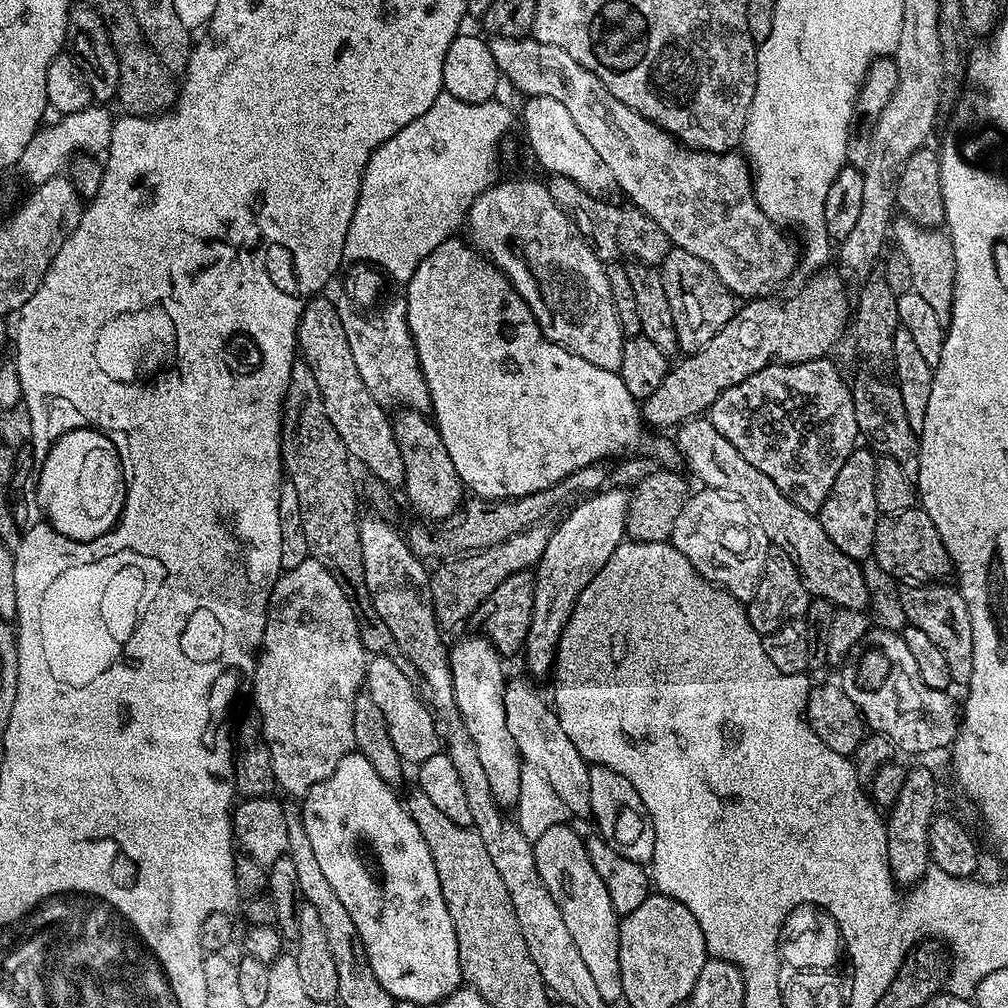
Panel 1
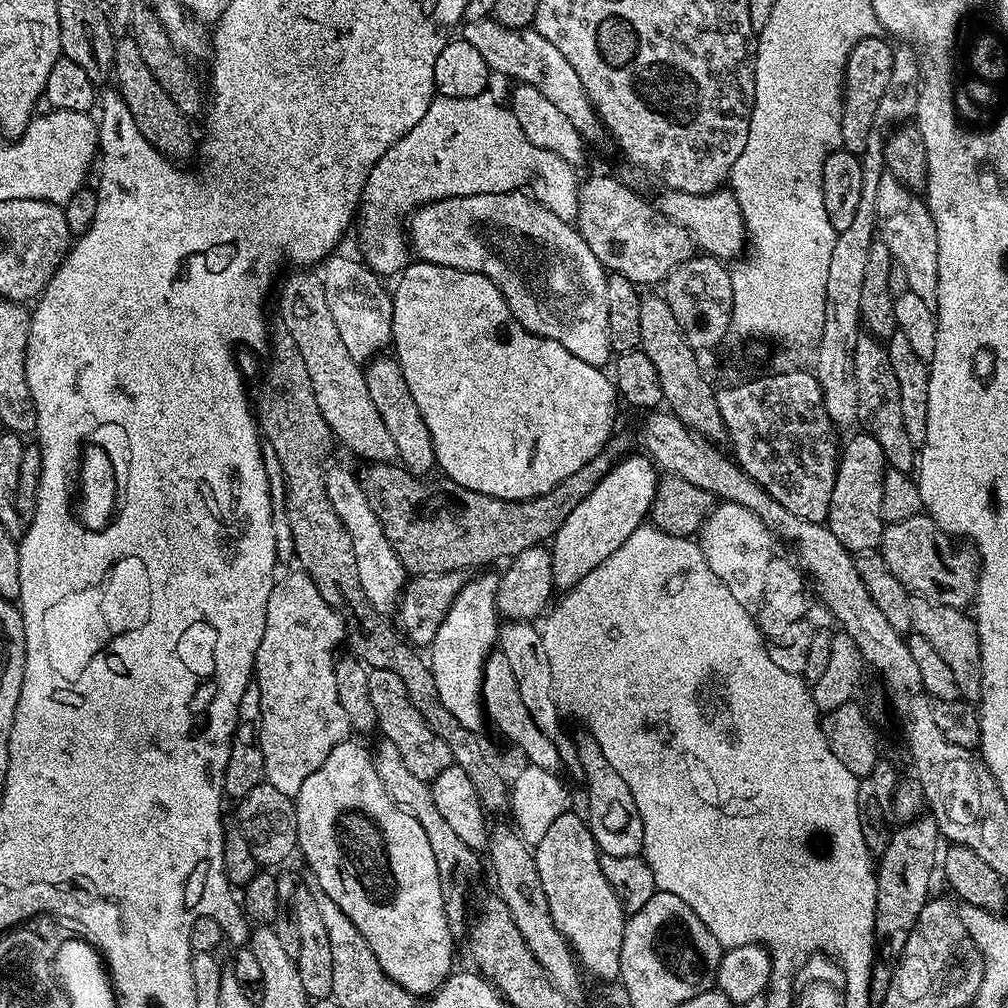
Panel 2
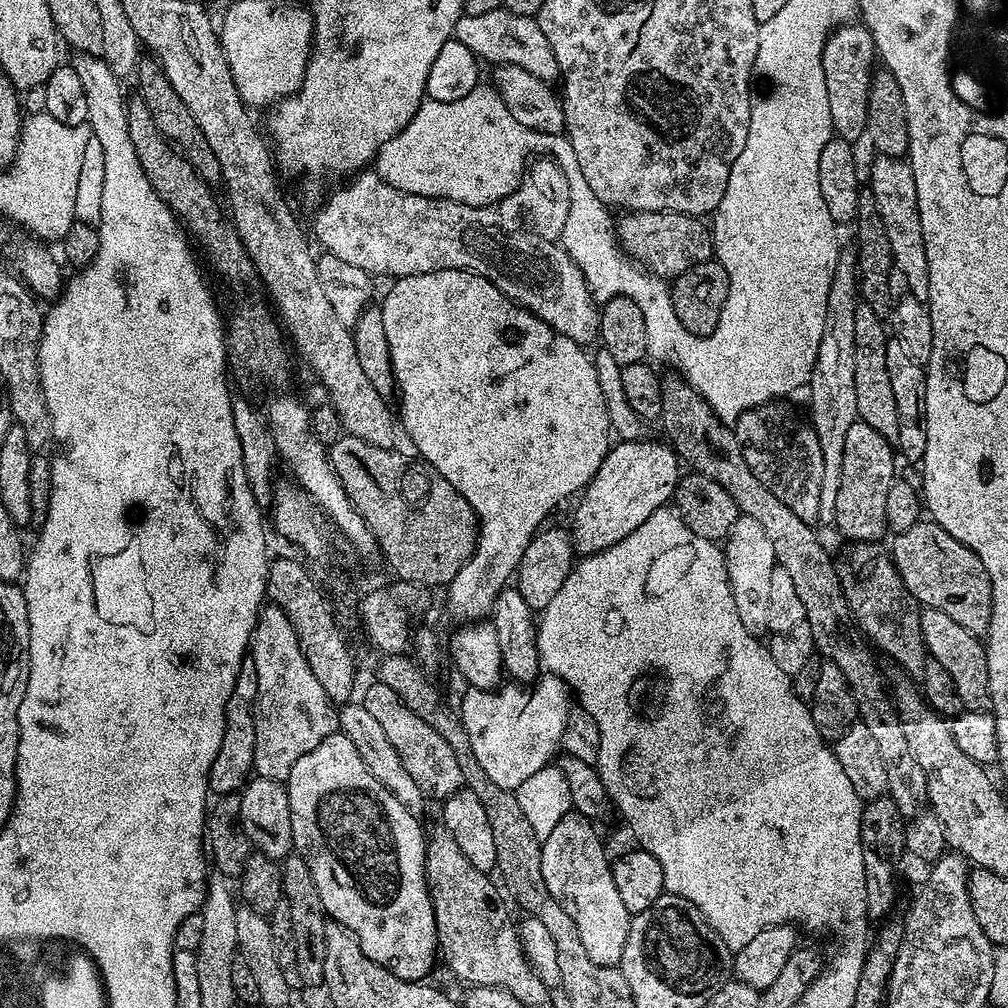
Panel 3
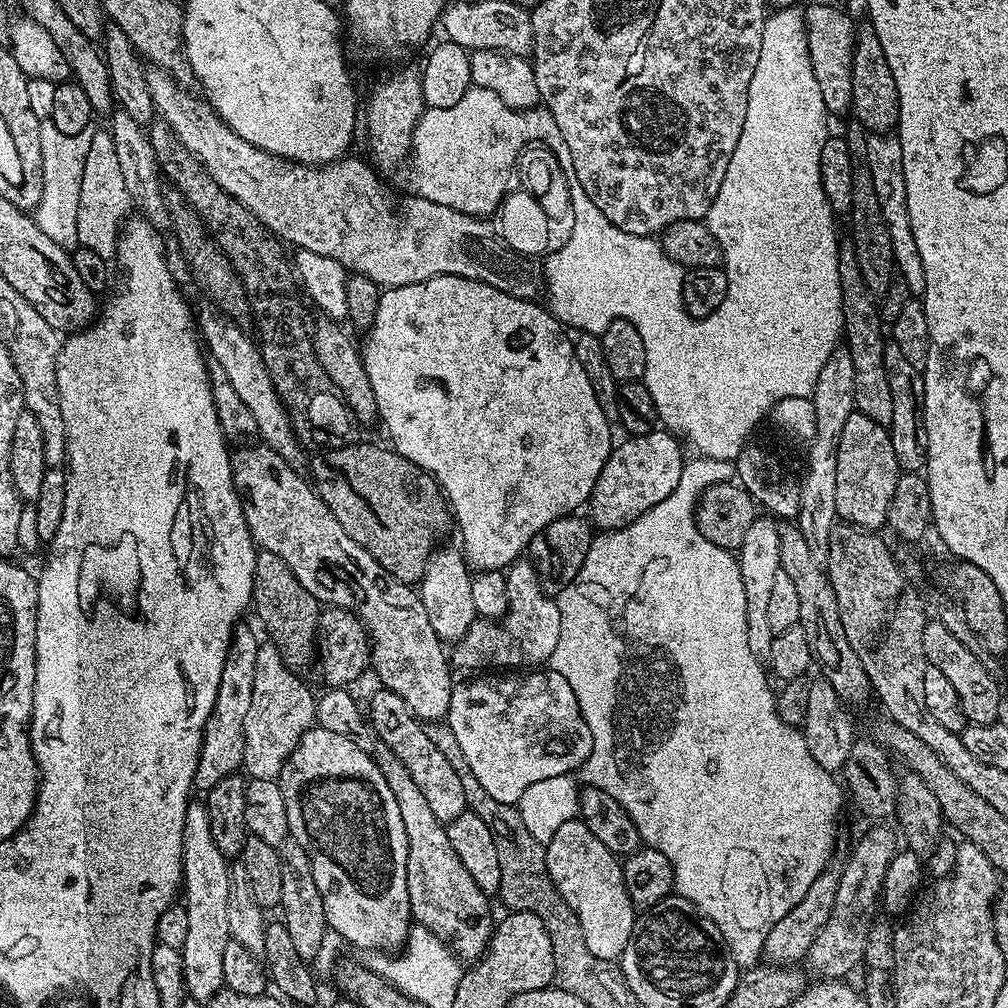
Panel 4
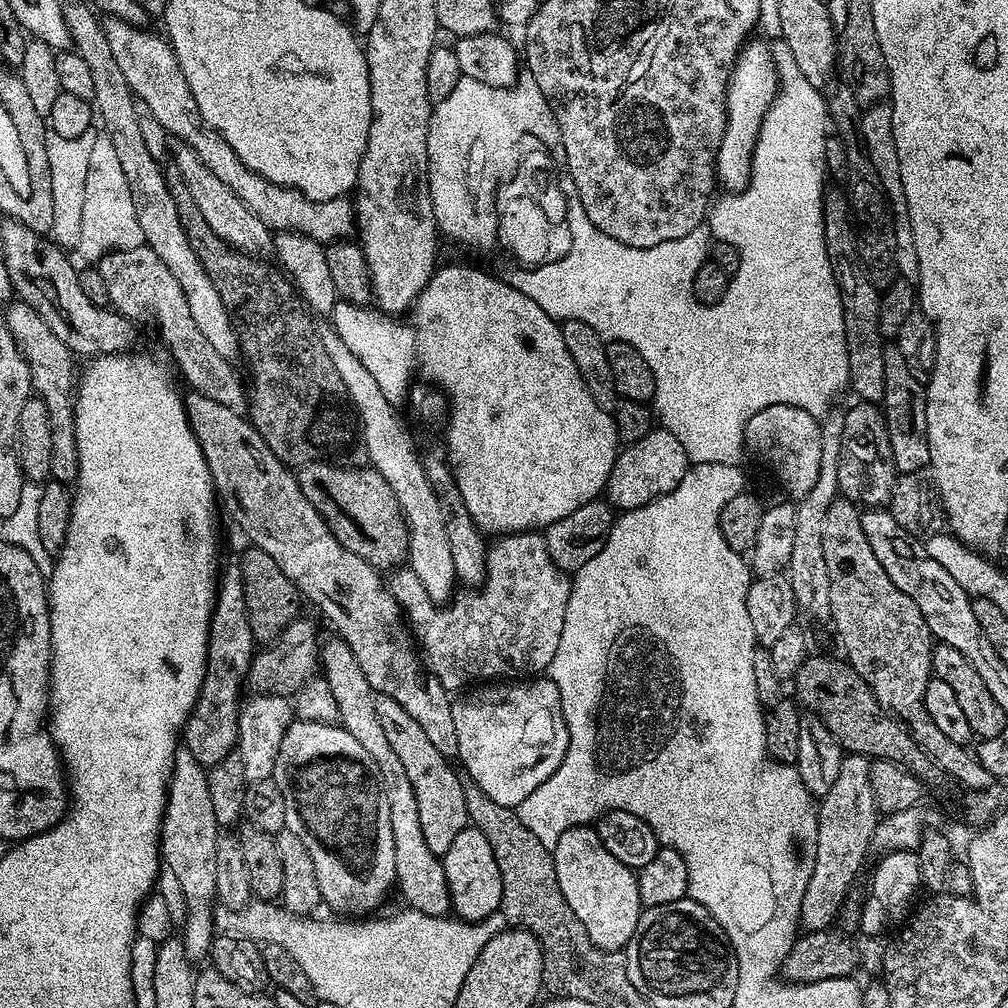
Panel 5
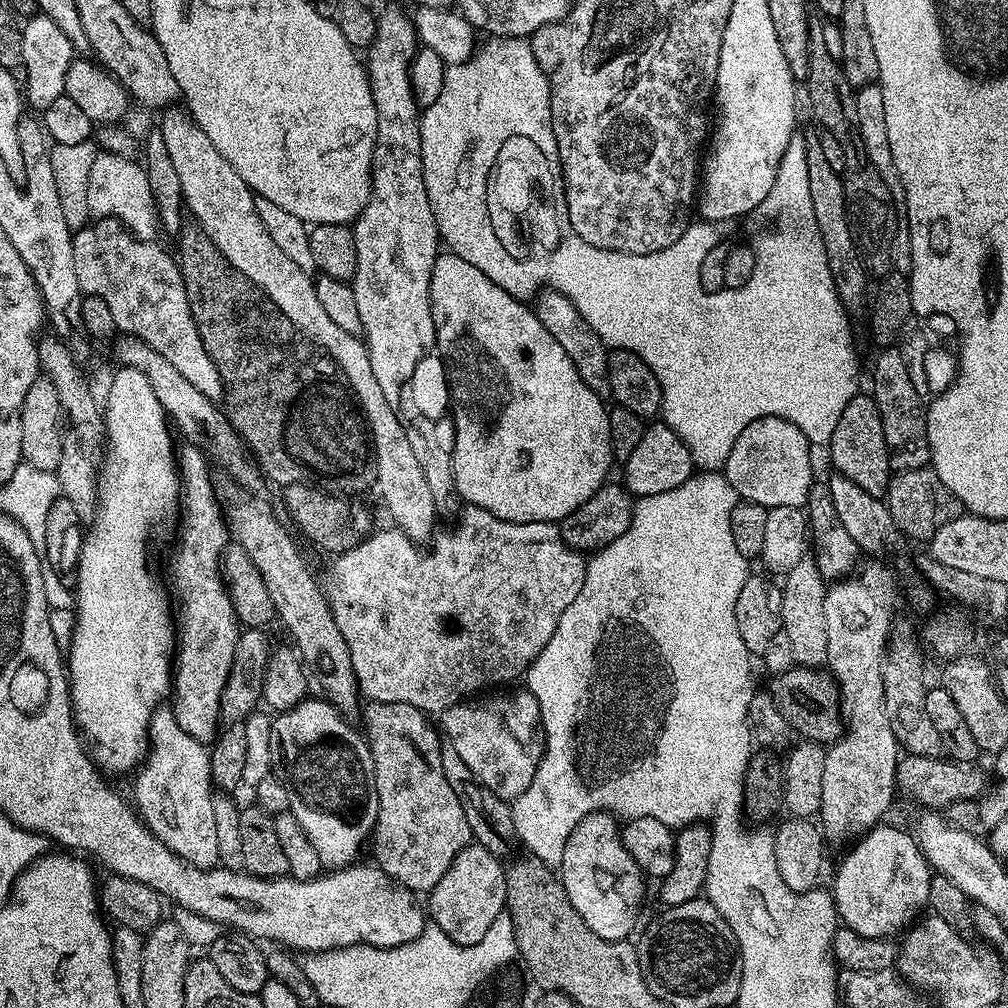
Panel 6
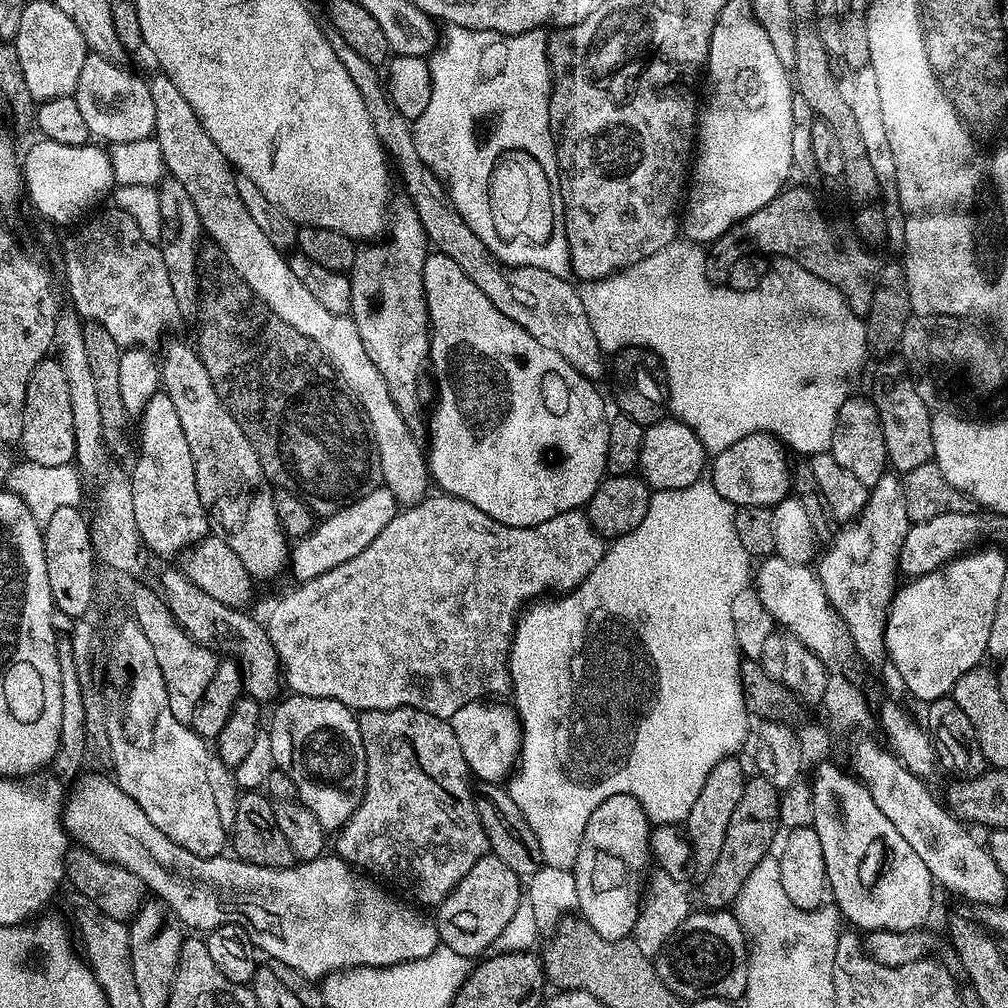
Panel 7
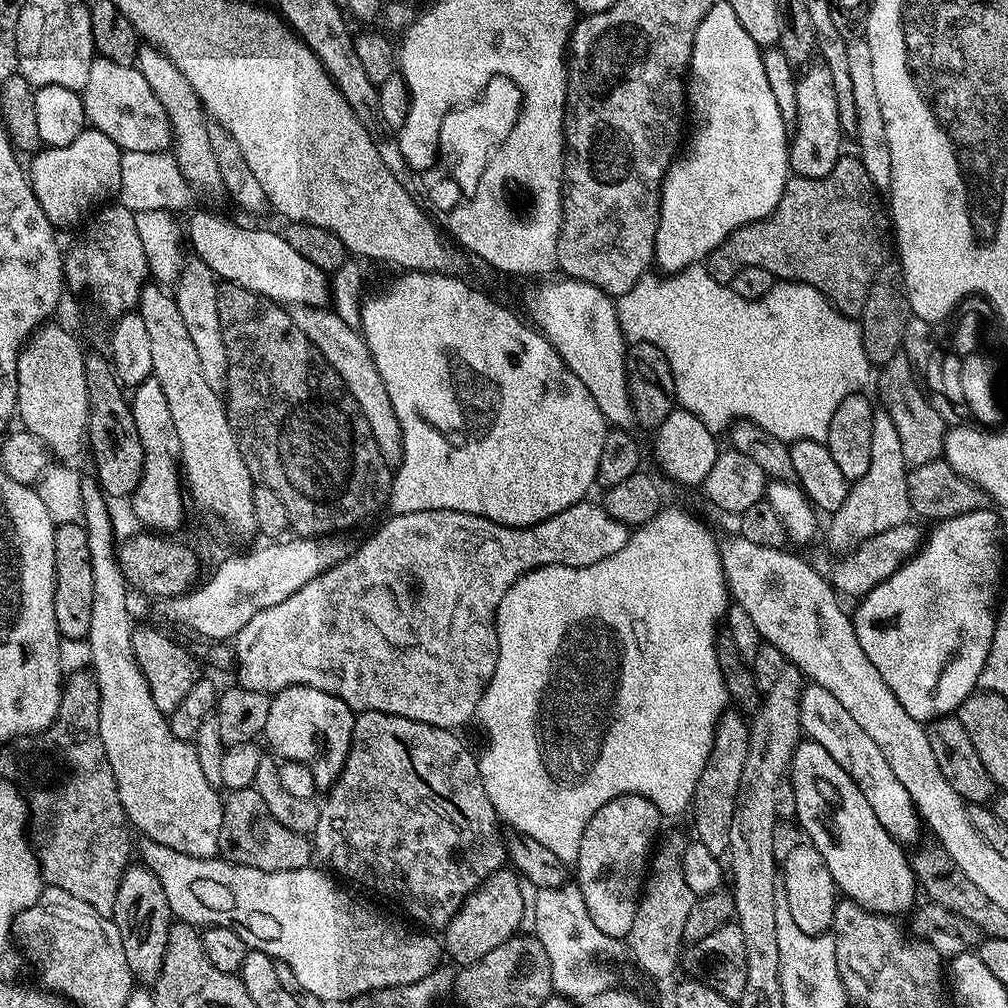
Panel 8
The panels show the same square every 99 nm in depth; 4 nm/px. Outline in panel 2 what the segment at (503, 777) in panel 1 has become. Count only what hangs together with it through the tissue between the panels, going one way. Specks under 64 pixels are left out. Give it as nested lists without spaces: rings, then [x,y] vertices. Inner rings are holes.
[[[492,570],[476,574],[472,581],[465,583],[459,594],[454,598],[442,626],[438,626],[438,634],[434,634],[430,645],[430,667],[434,674],[434,682],[438,682],[438,698],[442,698],[442,706],[462,722],[470,730],[480,732],[486,724],[486,711],[482,693],[484,690],[484,665],[498,644],[498,613],[496,610],[496,595],[498,594],[499,575]]]

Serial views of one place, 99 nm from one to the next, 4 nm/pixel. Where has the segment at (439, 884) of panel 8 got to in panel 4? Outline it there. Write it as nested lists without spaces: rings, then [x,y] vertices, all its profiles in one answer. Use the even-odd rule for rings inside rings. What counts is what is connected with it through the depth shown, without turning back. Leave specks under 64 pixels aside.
[[[380,686],[377,689],[377,692],[369,698],[368,704],[366,700],[366,716],[375,739],[377,736],[383,747],[394,750],[394,754],[402,758],[402,766],[410,770],[410,778],[414,778],[430,810],[434,810],[434,818],[438,818],[447,826],[454,818],[458,818],[458,814],[462,814],[468,808],[466,790],[462,790],[458,770],[454,770],[454,766],[450,766],[450,761],[446,759],[446,754],[442,754],[442,750],[438,750],[434,742],[430,742],[424,724],[417,720],[406,706],[406,702],[402,702],[402,698],[398,698],[398,694],[394,694],[389,688]]]

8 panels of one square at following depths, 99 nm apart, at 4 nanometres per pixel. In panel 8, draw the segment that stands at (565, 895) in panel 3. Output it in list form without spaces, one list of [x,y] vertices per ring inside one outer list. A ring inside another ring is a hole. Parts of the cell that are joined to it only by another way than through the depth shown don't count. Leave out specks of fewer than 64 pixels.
[[[634,795],[619,796],[606,802],[606,806],[602,806],[594,818],[586,822],[578,858],[574,862],[574,880],[585,899],[591,919],[612,939],[623,941],[630,934],[630,926],[634,926],[636,901],[646,879],[652,839],[660,823],[662,817],[656,804]]]

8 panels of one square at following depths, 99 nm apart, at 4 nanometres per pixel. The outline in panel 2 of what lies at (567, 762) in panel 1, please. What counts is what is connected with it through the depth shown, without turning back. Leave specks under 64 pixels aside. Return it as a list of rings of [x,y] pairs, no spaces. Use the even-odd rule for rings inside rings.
[[[499,650],[493,651],[484,665],[484,690],[482,693],[486,716],[489,721],[496,723],[497,728],[522,751],[528,755],[527,763],[542,767],[548,772],[559,773],[562,765],[560,755],[550,738],[538,730],[534,718],[530,716],[530,710],[526,710],[521,695],[518,694],[518,681],[510,670],[510,662],[506,654]]]

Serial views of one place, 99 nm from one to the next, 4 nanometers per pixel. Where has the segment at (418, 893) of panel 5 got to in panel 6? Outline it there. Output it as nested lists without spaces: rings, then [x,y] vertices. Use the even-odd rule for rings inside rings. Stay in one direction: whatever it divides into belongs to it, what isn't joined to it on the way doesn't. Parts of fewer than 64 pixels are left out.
[[[235,483],[220,484],[218,488],[218,499],[224,509],[224,518],[228,522],[228,531],[231,539],[240,544],[249,556],[254,566],[258,568],[258,574],[262,576],[262,581],[266,584],[266,590],[269,591],[269,602],[272,604],[272,611],[281,620],[286,627],[292,631],[292,636],[296,639],[295,647],[302,657],[305,665],[314,667],[320,671],[320,676],[324,679],[324,692],[329,704],[333,704],[341,714],[349,714],[361,707],[362,697],[360,688],[356,685],[356,675],[352,665],[352,655],[346,646],[346,640],[342,638],[342,632],[338,630],[338,624],[334,622],[332,610],[328,606],[325,593],[321,585],[316,584],[312,577],[312,572],[308,569],[308,564],[304,561],[304,556],[300,553],[295,542],[280,529],[280,524],[263,508],[260,504],[255,504],[252,500],[243,500],[240,497],[241,489]]]

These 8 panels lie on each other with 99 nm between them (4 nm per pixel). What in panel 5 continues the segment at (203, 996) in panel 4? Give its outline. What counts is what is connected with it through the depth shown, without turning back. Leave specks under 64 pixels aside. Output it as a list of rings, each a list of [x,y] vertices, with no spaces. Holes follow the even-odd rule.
[[[180,750],[176,753],[176,765],[172,768],[172,779],[168,781],[168,804],[164,807],[164,821],[160,827],[160,855],[163,863],[172,871],[172,876],[176,879],[176,884],[180,887],[180,892],[184,895],[184,908],[188,913],[184,916],[184,933],[182,939],[184,941],[184,949],[188,955],[189,960],[199,962],[200,959],[207,957],[212,951],[212,941],[218,932],[218,924],[212,921],[212,904],[216,900],[216,883],[218,882],[218,842],[216,841],[218,835],[218,825],[214,818],[214,805],[210,802],[210,786],[208,785],[208,773],[205,765],[199,764],[194,758],[194,754],[190,754],[186,750]]]

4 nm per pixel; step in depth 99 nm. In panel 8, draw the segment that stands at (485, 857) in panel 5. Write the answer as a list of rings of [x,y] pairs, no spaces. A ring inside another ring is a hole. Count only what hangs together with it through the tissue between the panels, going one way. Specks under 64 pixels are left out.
[[[505,866],[490,874],[475,890],[465,898],[464,904],[454,914],[447,928],[442,932],[442,948],[463,966],[490,954],[494,946],[521,931],[523,902],[520,889],[521,877],[511,867]]]

